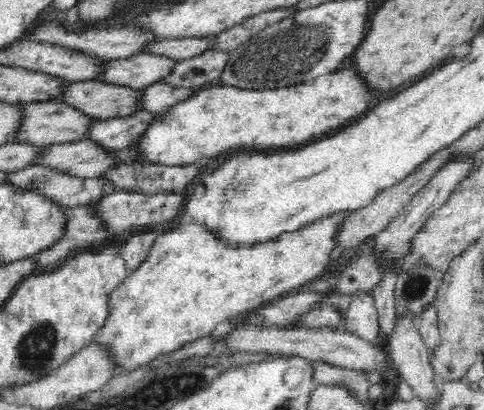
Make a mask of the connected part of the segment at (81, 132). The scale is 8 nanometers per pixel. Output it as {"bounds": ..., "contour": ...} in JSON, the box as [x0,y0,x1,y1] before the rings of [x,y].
{"bounds":[21,100,101,146],"contour":[[[65,100],[26,105],[26,121],[21,132],[21,142],[36,146],[66,144],[88,137],[94,123],[101,121],[66,103]]]}

